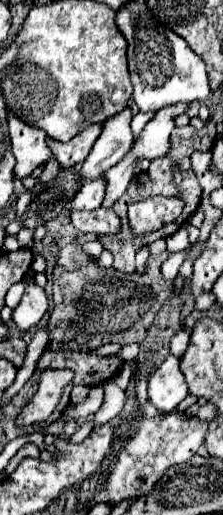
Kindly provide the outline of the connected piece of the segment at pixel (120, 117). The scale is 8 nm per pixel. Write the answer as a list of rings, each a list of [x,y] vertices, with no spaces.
[[[121,110],[115,118],[103,122],[101,136],[97,138],[91,154],[79,166],[83,180],[93,180],[103,176],[111,166],[115,166],[133,146],[133,132],[131,132],[131,110]]]

